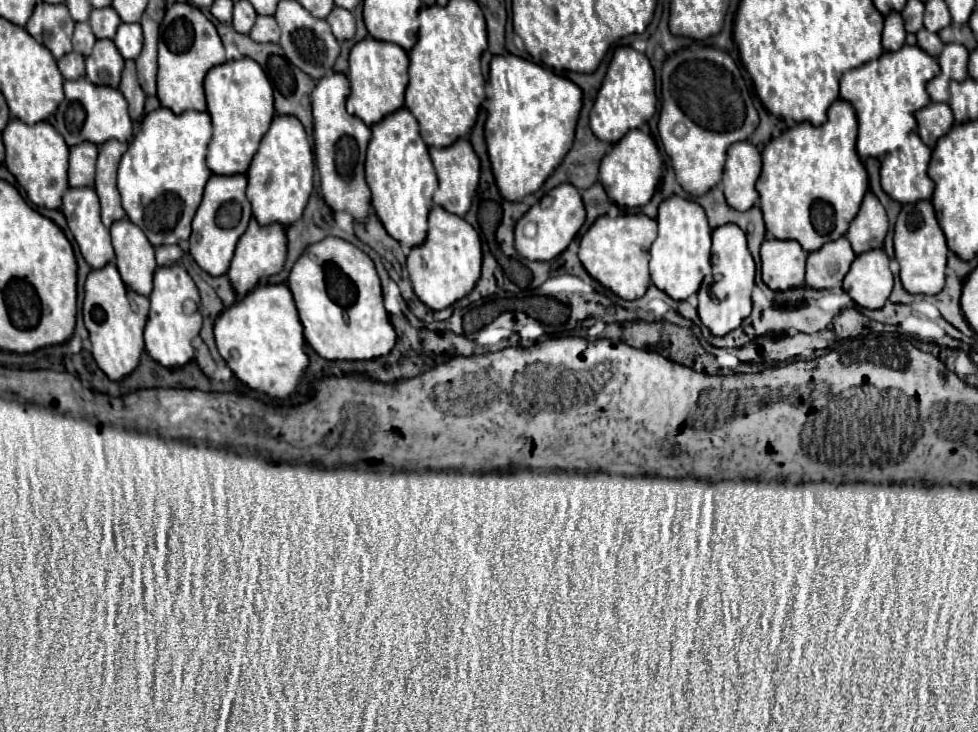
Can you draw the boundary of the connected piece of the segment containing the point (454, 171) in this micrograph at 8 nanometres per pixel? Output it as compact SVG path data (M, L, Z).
M456 140L448 148L430 148L430 156L432 156L434 168L436 168L436 174L438 174L438 182L440 182L440 188L434 194L434 202L450 214L464 216L468 212L470 204L472 204L472 196L476 192L478 178L480 178L478 156L474 154L468 140Z

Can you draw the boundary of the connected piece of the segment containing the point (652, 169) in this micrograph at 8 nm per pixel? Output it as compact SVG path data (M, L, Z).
M642 130L628 132L620 142L614 144L612 152L602 158L600 164L600 180L602 186L612 202L618 206L638 208L650 202L650 198L656 192L656 186L662 176L662 158L658 152L658 146L654 144L652 136L644 134Z

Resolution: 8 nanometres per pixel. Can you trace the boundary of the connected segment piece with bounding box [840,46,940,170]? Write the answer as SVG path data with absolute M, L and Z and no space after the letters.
M904 46L900 48L900 52L884 52L878 60L862 64L860 68L854 68L852 72L846 72L840 78L840 98L850 102L856 112L856 120L858 120L856 152L862 160L870 157L877 158L881 163L880 170L882 170L882 158L886 154L900 150L908 142L908 136L912 136L912 132L916 132L916 136L919 136L916 112L930 102L926 84L932 80L932 76L936 76L936 72L940 72L940 66L936 64L932 56L928 56L926 52L920 52L920 48L916 46Z

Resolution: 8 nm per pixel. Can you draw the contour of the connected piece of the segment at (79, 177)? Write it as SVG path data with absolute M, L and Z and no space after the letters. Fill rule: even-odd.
M78 144L76 148L70 148L70 168L68 178L72 188L80 186L94 186L94 166L96 166L98 148L96 144Z

